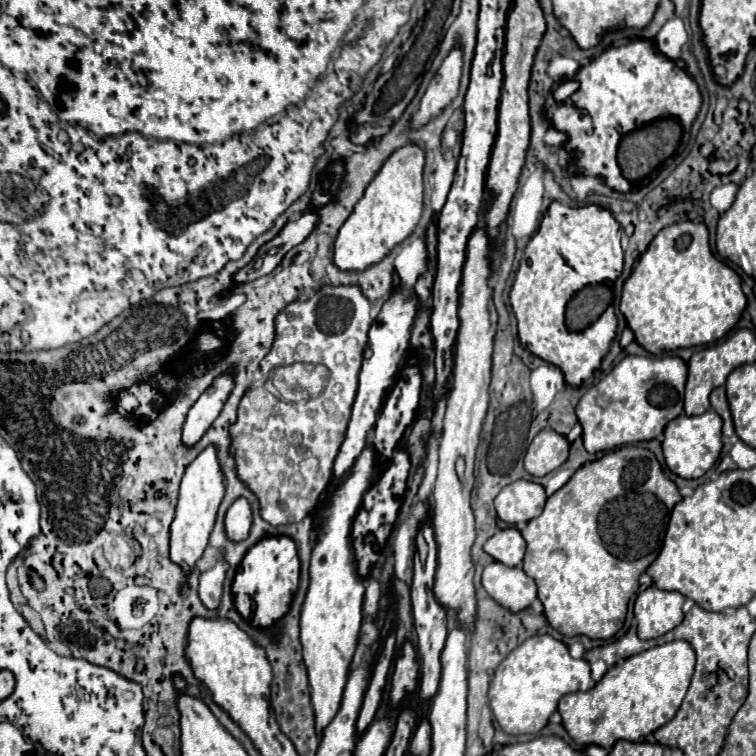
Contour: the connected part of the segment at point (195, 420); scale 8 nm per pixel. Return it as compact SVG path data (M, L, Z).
M230 374L216 378L214 384L190 408L188 418L184 422L184 430L182 430L182 440L184 440L184 444L188 444L188 448L192 448L192 444L198 444L200 438L204 436L204 432L216 420L232 386L234 386L234 382L232 382Z

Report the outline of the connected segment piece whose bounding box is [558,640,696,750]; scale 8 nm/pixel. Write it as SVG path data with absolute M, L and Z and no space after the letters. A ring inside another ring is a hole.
M674 640L630 656L612 666L592 690L566 694L558 702L562 726L578 746L596 744L610 750L616 740L638 742L672 720L686 696L694 662L694 650L686 640Z

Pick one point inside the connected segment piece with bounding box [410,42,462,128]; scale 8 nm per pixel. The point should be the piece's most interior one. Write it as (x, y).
(441, 91)

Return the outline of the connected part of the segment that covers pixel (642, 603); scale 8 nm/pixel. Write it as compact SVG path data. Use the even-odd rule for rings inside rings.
M656 586L640 592L634 604L638 636L642 640L650 640L676 628L684 618L682 604L684 596L680 592L666 592Z

